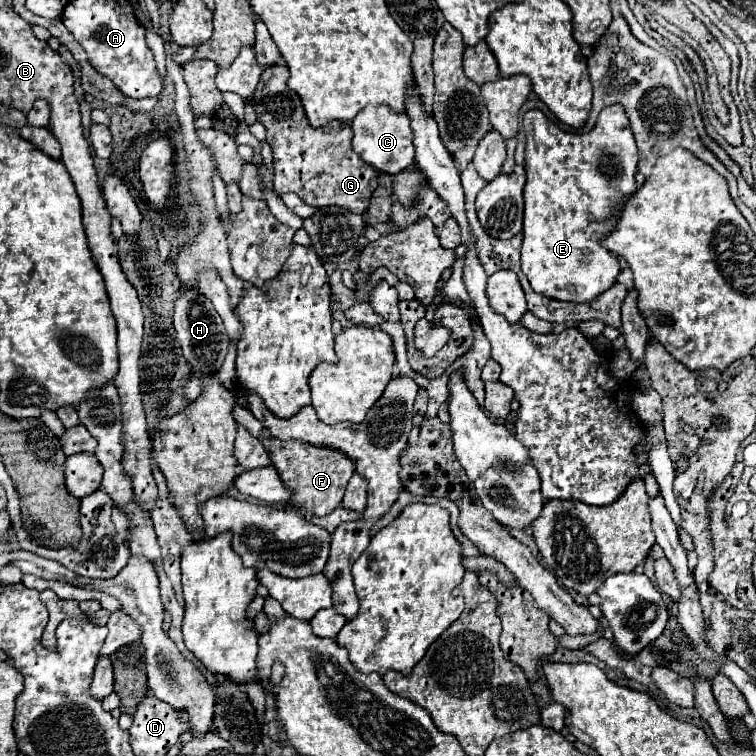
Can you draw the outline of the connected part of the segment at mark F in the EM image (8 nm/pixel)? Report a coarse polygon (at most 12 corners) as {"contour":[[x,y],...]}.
{"contour":[[264,439],[292,505],[324,517],[354,473],[340,451]]}

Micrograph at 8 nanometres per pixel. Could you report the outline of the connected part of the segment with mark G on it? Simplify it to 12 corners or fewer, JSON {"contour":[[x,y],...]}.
{"contour":[[266,67],[254,107],[274,191],[366,213],[378,171],[348,123],[310,127],[286,67]]}

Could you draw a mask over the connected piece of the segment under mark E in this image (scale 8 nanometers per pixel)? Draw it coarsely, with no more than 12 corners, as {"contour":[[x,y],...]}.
{"contour":[[620,105],[590,133],[524,115],[522,271],[586,303],[638,189]]}

